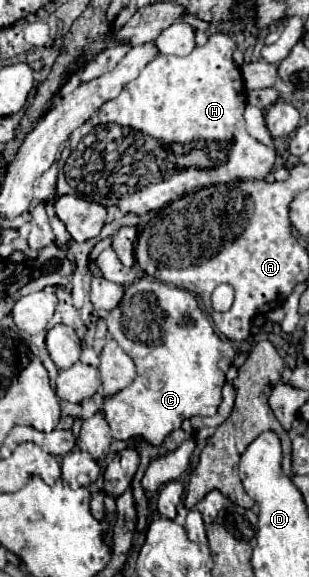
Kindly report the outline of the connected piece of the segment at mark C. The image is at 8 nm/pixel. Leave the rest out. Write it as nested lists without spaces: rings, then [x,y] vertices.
[[[139,279],[125,289],[121,303],[109,313],[107,329],[111,337],[123,347],[137,367],[137,379],[127,389],[103,399],[105,419],[117,441],[143,439],[149,445],[161,445],[173,429],[179,429],[183,419],[193,415],[215,415],[221,403],[221,387],[225,385],[225,373],[233,365],[235,349],[229,339],[221,339],[211,319],[201,311],[197,297],[185,289],[157,279]]]

